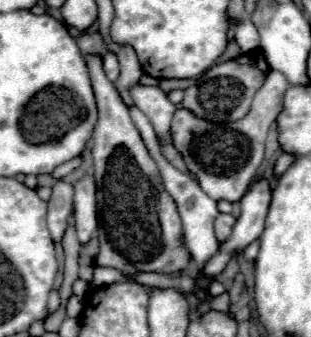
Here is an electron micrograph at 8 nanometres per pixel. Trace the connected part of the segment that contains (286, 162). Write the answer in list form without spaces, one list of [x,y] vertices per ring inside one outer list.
[[[281,154],[281,156],[277,158],[275,166],[273,166],[273,176],[279,178],[279,176],[291,166],[291,162],[293,162],[293,156],[291,156],[291,154]]]

